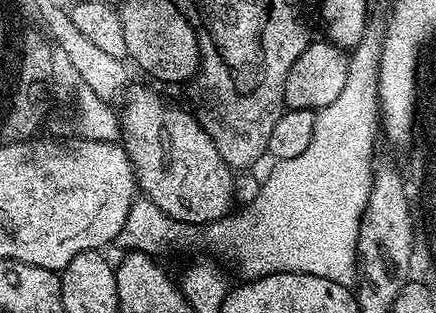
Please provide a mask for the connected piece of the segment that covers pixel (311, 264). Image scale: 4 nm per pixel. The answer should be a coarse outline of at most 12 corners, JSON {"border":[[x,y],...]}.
{"border":[[385,23],[299,157],[204,228],[245,277],[352,288]]}

